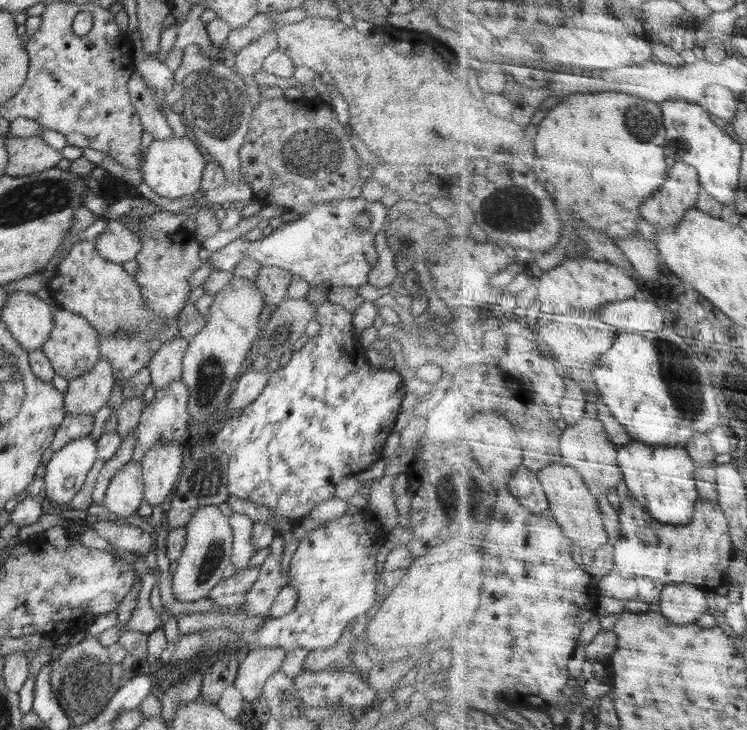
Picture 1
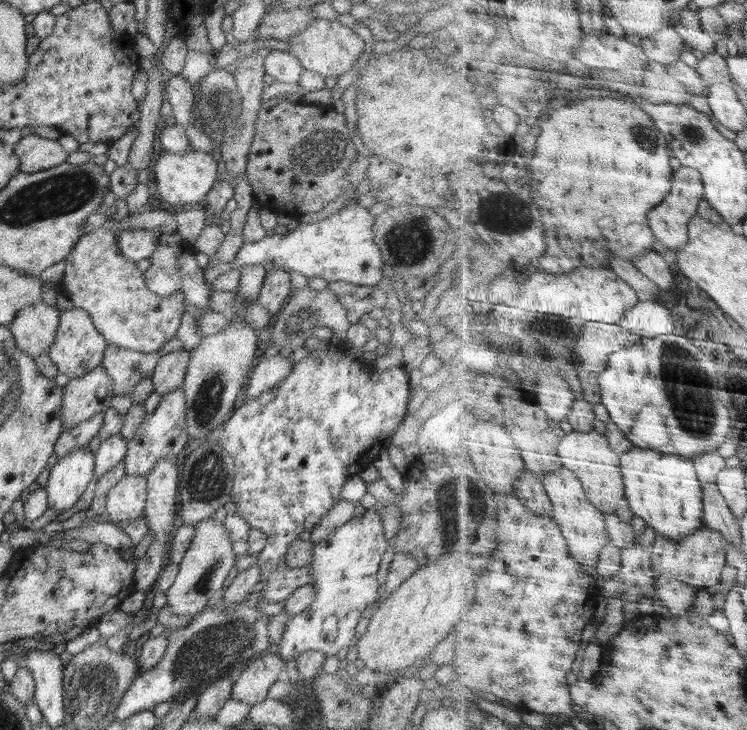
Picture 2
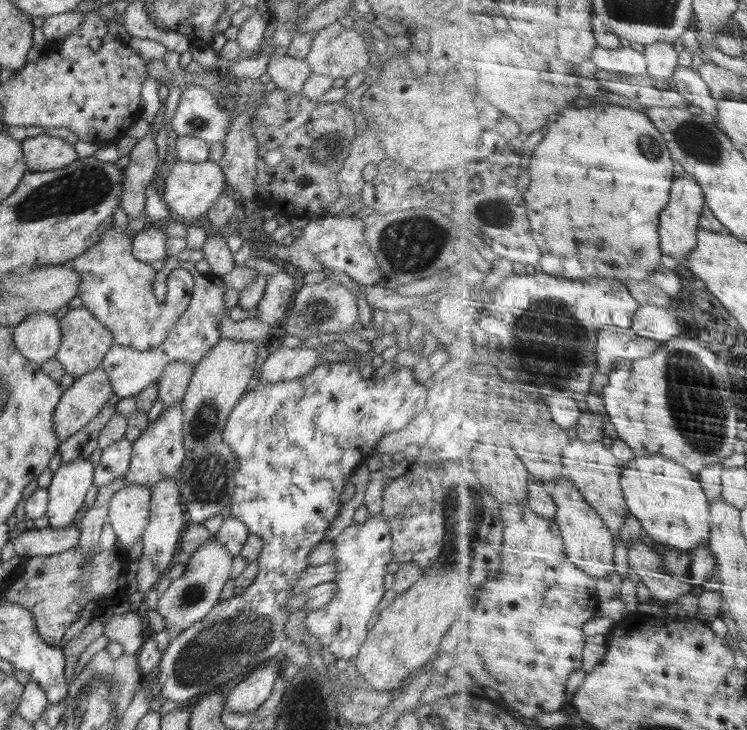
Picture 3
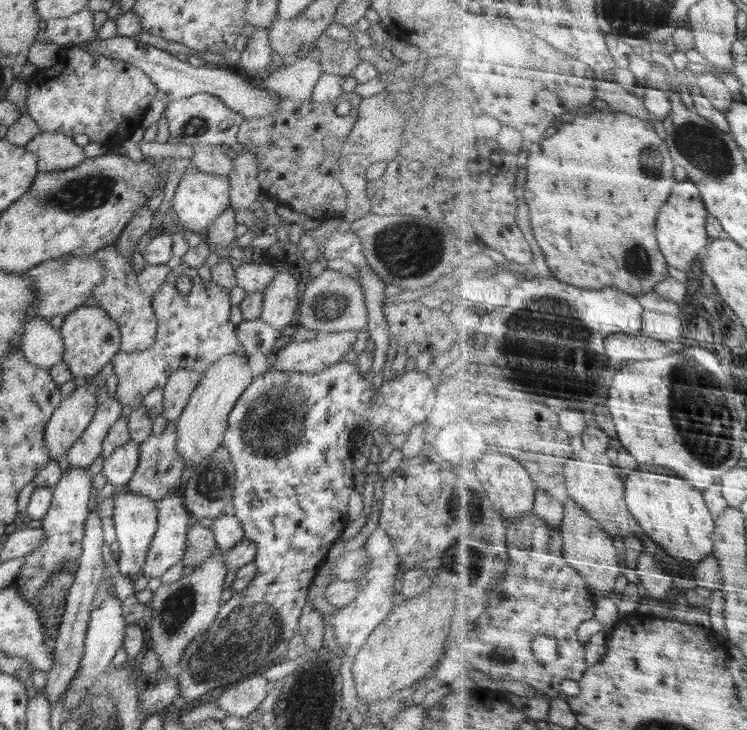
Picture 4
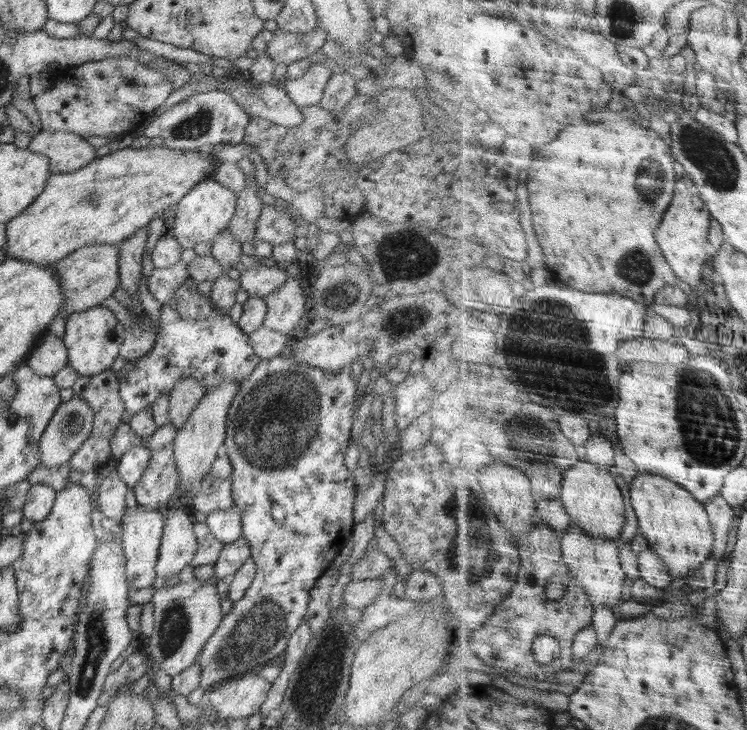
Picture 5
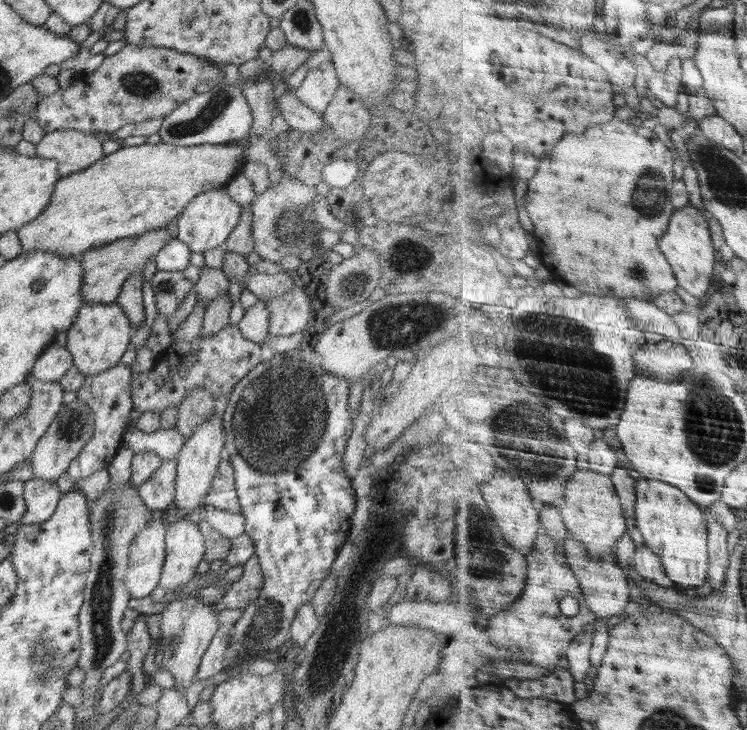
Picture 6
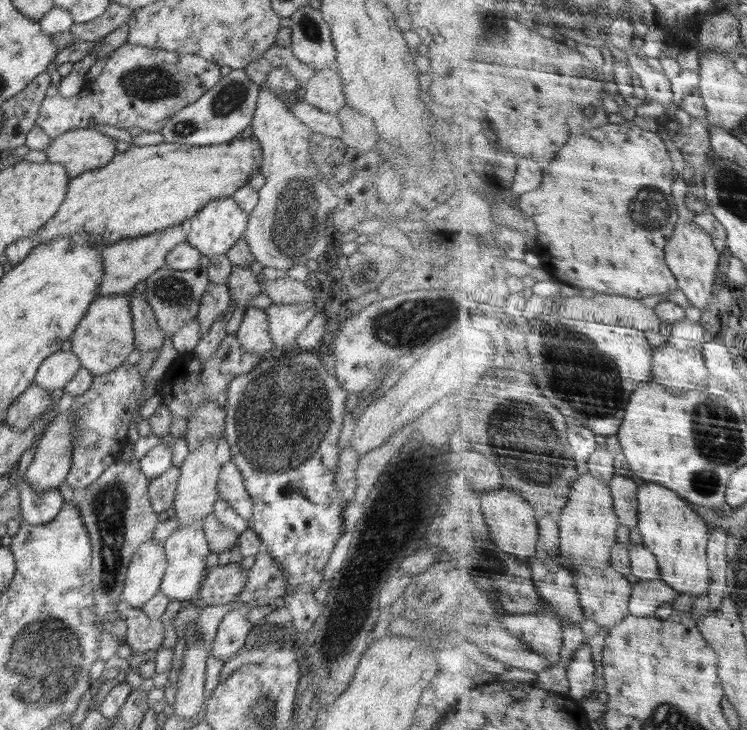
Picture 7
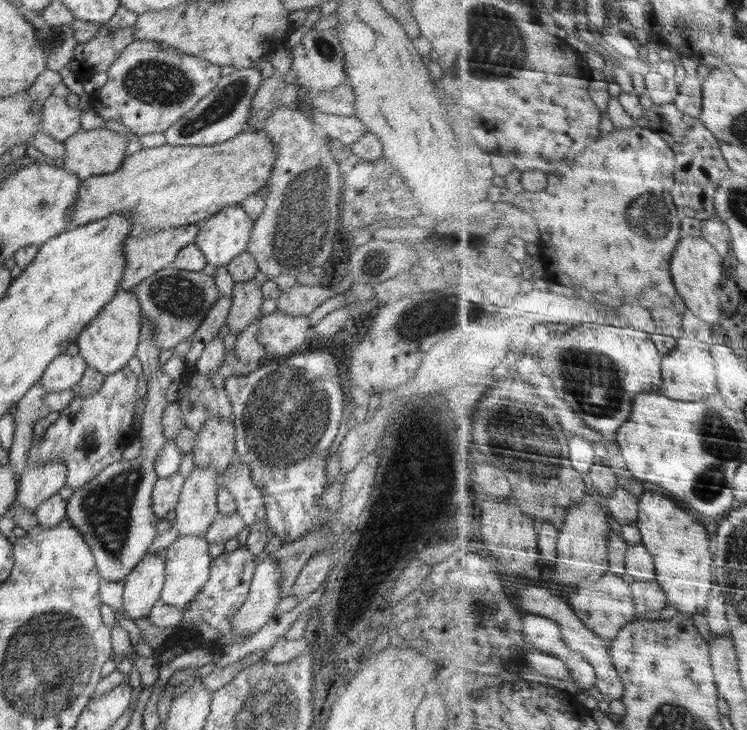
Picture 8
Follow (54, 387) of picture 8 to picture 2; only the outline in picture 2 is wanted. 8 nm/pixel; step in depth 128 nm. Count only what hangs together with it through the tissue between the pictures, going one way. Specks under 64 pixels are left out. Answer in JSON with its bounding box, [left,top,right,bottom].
[8,303,59,358]

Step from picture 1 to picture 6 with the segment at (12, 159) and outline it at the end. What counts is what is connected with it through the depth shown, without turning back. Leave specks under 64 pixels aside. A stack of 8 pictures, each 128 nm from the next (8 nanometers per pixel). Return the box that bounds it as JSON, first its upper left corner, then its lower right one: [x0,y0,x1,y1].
[35,130,105,177]

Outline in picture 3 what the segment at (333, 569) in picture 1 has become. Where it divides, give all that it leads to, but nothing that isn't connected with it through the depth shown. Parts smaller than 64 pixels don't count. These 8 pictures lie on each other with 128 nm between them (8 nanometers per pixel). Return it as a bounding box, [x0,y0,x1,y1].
[305,515,394,659]

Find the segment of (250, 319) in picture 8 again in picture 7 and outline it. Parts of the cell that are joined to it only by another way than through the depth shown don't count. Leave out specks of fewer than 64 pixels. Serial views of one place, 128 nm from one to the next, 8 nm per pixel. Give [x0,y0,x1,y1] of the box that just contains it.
[227,266,261,312]

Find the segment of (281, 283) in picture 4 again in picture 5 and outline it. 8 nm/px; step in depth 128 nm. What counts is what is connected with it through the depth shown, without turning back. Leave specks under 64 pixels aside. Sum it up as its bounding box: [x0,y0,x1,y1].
[263,273,307,334]

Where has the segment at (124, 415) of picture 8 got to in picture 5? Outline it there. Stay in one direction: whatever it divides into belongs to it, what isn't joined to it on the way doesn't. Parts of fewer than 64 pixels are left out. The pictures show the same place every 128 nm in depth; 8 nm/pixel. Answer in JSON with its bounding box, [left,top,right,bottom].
[69,369,126,472]

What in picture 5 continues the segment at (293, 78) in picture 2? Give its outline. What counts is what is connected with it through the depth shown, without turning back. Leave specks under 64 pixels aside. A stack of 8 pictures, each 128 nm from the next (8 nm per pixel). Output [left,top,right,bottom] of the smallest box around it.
[281,63,332,106]

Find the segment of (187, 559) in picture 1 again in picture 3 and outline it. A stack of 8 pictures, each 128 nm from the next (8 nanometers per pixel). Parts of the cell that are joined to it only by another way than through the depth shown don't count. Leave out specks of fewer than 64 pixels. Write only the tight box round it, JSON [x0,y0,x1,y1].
[156,536,233,637]

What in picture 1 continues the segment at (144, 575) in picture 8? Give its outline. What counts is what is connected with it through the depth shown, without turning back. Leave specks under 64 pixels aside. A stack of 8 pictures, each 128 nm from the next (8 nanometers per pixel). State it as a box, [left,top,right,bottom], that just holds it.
[104,461,144,518]

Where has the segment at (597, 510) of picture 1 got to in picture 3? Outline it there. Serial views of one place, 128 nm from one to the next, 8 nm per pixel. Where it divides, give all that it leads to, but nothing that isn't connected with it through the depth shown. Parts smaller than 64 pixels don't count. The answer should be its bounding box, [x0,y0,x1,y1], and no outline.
[553,476,616,578]

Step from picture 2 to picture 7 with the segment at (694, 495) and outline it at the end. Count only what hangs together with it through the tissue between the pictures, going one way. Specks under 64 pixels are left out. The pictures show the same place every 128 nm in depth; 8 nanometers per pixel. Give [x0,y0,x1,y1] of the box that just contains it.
[639,483,712,598]

